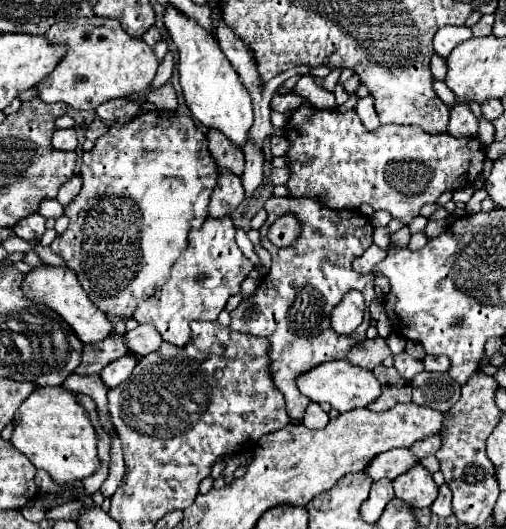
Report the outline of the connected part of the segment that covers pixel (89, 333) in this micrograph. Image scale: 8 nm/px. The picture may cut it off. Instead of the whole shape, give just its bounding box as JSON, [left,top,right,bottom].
[23,265,113,345]

